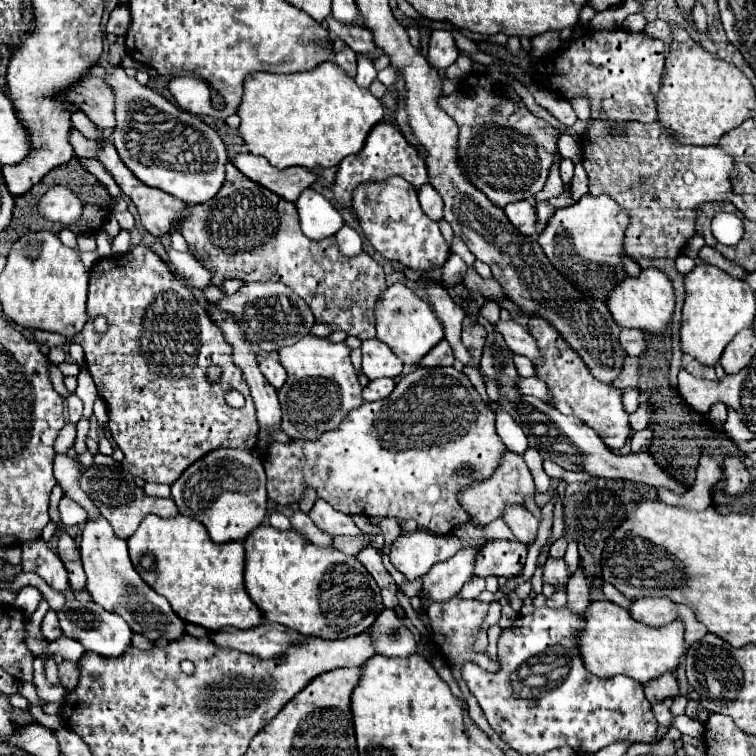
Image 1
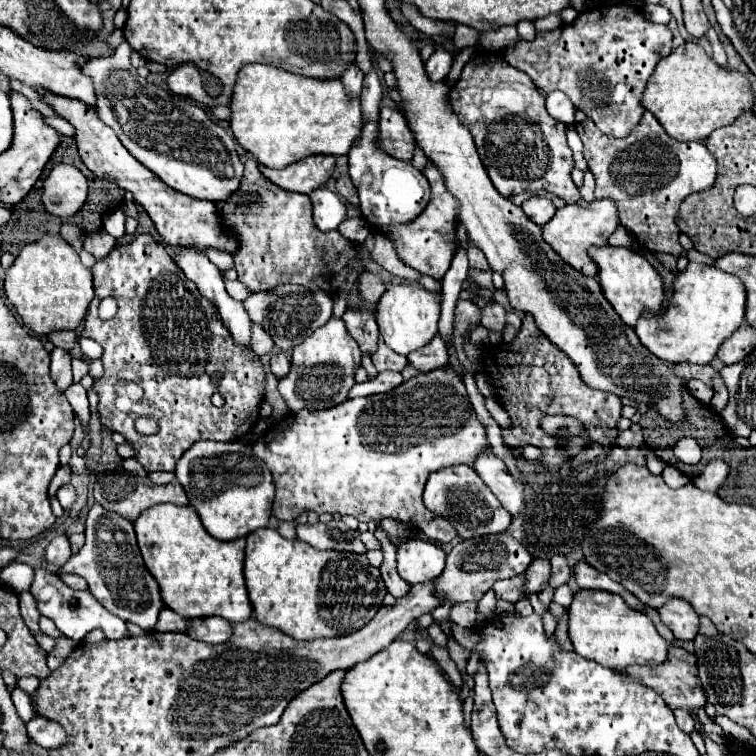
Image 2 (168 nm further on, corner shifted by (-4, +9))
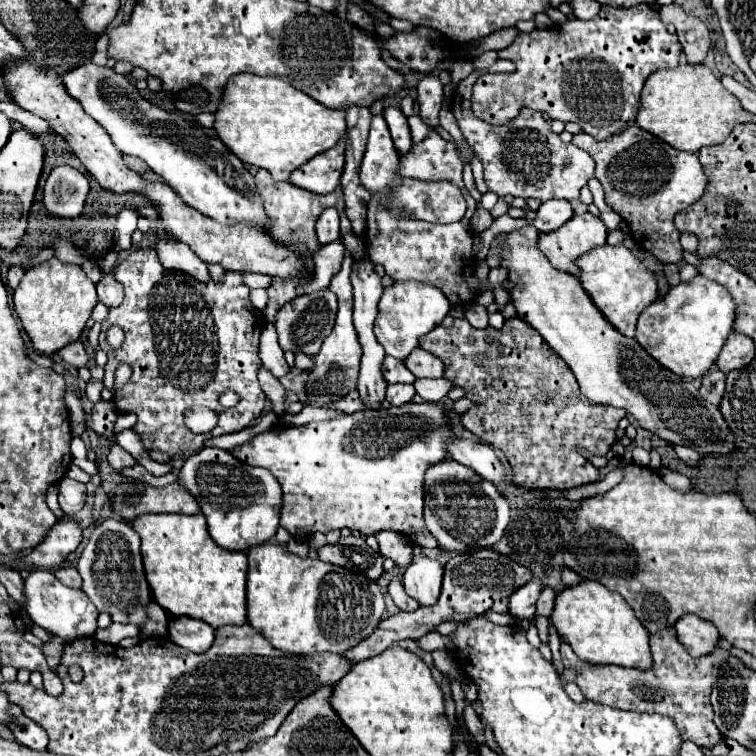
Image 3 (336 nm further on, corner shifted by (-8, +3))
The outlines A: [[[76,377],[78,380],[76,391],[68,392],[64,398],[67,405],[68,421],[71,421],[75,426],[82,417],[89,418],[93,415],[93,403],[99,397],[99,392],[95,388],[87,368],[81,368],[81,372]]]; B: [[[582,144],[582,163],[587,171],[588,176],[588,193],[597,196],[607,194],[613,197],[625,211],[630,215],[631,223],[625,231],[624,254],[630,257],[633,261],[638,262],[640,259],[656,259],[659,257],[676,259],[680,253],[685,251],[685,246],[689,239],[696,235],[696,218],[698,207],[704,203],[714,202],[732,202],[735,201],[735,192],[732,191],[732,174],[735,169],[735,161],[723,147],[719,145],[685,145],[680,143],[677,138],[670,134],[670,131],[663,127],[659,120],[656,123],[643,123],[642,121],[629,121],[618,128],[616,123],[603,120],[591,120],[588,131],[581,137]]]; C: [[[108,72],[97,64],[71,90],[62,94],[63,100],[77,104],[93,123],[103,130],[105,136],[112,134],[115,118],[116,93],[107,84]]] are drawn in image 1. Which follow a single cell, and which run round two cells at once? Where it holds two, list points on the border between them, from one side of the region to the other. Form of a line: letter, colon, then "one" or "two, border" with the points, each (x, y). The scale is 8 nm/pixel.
A: two, border (75, 392), (84, 406), (82, 409), (83, 416)
B: one
C: one

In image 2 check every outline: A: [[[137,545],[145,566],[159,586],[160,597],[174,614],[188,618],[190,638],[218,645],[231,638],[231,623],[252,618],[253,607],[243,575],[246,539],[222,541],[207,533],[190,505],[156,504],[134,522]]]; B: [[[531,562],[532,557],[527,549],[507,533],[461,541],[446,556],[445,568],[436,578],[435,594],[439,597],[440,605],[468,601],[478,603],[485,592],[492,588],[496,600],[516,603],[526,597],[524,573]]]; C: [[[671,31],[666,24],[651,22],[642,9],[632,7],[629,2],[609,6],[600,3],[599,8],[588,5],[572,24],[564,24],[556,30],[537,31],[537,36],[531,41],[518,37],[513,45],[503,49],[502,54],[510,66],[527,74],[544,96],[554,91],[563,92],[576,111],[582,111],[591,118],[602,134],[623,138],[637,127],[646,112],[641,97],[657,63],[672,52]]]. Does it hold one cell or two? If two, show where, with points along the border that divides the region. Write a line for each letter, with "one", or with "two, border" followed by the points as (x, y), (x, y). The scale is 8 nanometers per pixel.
A: two, border (188, 619), (190, 617), (219, 615), (230, 623)
B: two, border (523, 575), (498, 579), (492, 587)
C: one

